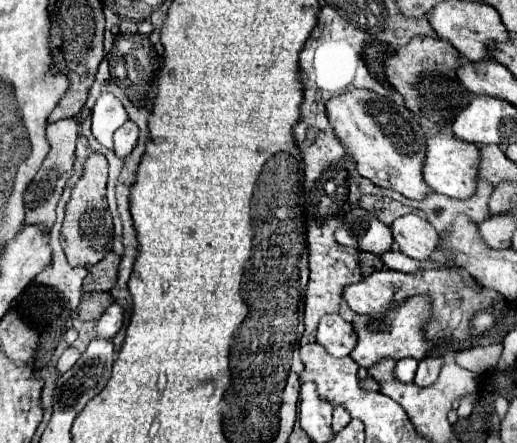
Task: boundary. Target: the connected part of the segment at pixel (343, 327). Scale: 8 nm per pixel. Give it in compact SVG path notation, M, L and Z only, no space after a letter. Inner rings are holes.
M338 313L326 315L316 333L316 341L334 357L346 357L356 347L356 331L352 323L346 323Z

